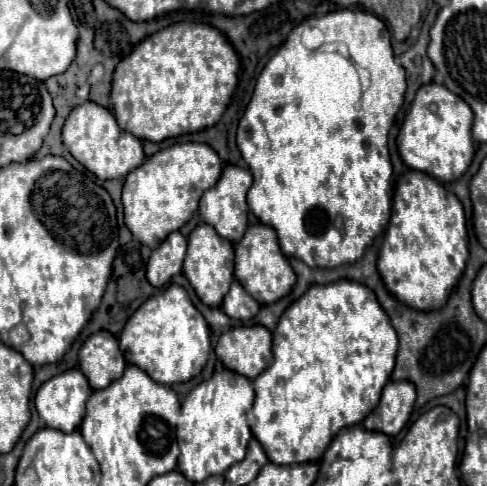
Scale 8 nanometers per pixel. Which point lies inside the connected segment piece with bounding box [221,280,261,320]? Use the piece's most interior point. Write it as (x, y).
(238, 304)

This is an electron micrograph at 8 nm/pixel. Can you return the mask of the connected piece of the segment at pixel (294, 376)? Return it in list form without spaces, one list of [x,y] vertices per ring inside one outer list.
[[[339,280],[339,282],[333,282],[333,284],[325,284],[325,286],[313,284],[279,318],[277,328],[273,330],[273,364],[253,380],[255,402],[253,402],[253,408],[247,414],[247,424],[249,424],[251,432],[253,432],[253,436],[261,442],[261,446],[263,446],[265,454],[269,456],[269,460],[273,464],[319,462],[321,456],[323,456],[323,452],[325,452],[325,448],[327,448],[327,444],[335,438],[335,432],[339,432],[341,428],[351,426],[351,424],[361,424],[365,420],[365,416],[377,406],[379,396],[381,396],[381,390],[389,382],[391,370],[395,366],[395,356],[397,356],[397,334],[395,334],[395,330],[393,330],[393,326],[389,322],[389,316],[385,314],[385,310],[377,302],[375,294],[367,286],[363,286],[359,282],[353,282],[353,280]]]

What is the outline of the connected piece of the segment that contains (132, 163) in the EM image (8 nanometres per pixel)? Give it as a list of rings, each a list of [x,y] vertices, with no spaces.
[[[85,102],[81,106],[75,106],[65,120],[61,136],[63,136],[65,148],[73,154],[73,158],[101,180],[125,178],[127,172],[131,172],[145,160],[143,142],[131,136],[129,132],[123,132],[113,112],[95,102]]]

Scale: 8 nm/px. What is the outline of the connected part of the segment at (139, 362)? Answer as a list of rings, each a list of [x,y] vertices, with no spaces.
[[[169,284],[159,294],[149,296],[127,320],[119,334],[119,348],[129,364],[143,368],[159,384],[187,382],[199,374],[209,356],[209,326],[179,284]]]

